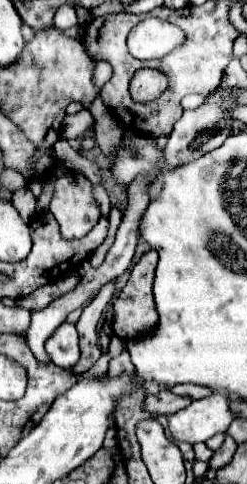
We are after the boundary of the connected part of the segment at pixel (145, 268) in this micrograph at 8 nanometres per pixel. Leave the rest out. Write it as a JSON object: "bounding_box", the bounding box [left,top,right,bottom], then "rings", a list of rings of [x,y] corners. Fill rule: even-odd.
{"bounding_box":[113,250,157,340],"rings":[[[149,250],[147,254],[143,254],[143,258],[133,266],[129,282],[123,286],[123,290],[119,292],[117,300],[113,302],[113,310],[115,310],[115,320],[113,320],[113,332],[123,340],[133,340],[137,336],[141,336],[143,332],[151,330],[157,324],[157,310],[155,310],[155,302],[153,302],[153,274],[157,268],[157,252]]]}

